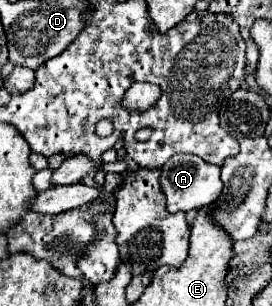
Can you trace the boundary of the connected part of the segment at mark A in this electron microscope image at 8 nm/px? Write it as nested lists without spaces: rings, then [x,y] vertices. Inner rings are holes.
[[[174,155],[174,157],[170,157],[166,161],[166,165],[162,167],[160,183],[162,183],[162,191],[166,193],[166,209],[170,213],[202,209],[202,207],[214,203],[218,199],[218,195],[222,193],[222,187],[224,187],[222,179],[220,179],[220,167],[206,163],[196,155]]]

